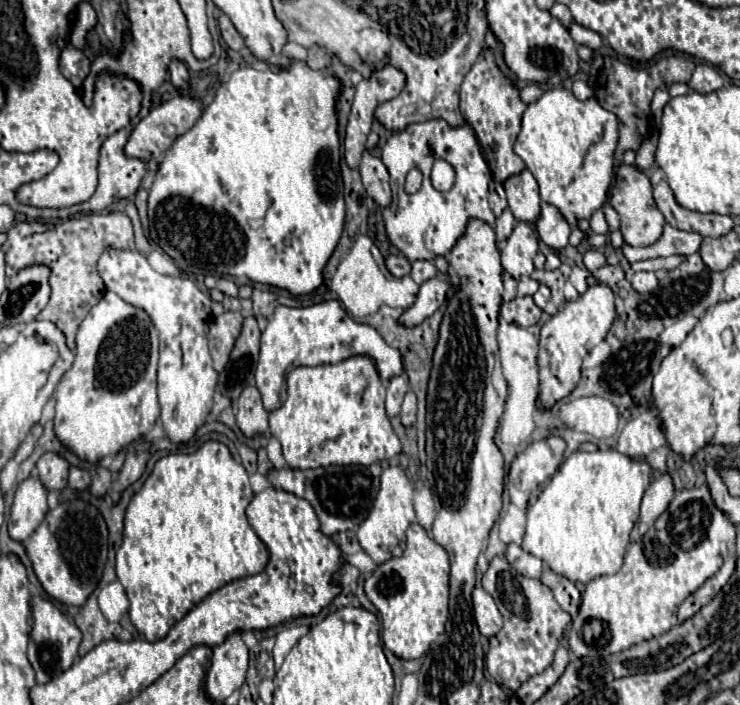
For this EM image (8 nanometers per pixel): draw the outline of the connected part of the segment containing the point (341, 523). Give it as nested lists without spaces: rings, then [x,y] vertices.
[[[380,463],[362,467],[362,465],[332,465],[332,467],[318,467],[318,469],[306,469],[306,471],[286,471],[292,473],[288,477],[288,489],[292,489],[296,495],[302,495],[316,511],[320,519],[320,531],[324,535],[334,535],[340,531],[356,529],[366,517],[374,503],[376,491],[380,489]]]

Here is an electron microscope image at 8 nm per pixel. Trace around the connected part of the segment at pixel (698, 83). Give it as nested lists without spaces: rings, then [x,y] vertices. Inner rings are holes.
[[[700,63],[696,65],[694,73],[692,73],[692,79],[688,81],[688,87],[698,91],[698,93],[710,93],[710,91],[716,91],[724,85],[724,79],[722,75],[708,63]]]

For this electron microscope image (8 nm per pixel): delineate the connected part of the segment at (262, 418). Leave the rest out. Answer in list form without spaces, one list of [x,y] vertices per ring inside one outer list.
[[[248,385],[238,399],[236,423],[246,437],[262,435],[268,431],[268,411],[262,405],[262,395],[256,385]]]

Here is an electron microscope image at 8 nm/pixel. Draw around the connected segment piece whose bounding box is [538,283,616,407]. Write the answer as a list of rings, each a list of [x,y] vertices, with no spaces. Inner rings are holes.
[[[604,283],[596,287],[588,287],[584,295],[576,301],[566,303],[550,321],[542,325],[540,331],[540,353],[538,353],[538,367],[540,367],[540,403],[544,407],[552,407],[558,399],[570,395],[570,391],[580,381],[580,365],[584,355],[604,341],[606,333],[610,331],[616,319],[616,305],[612,289]]]

